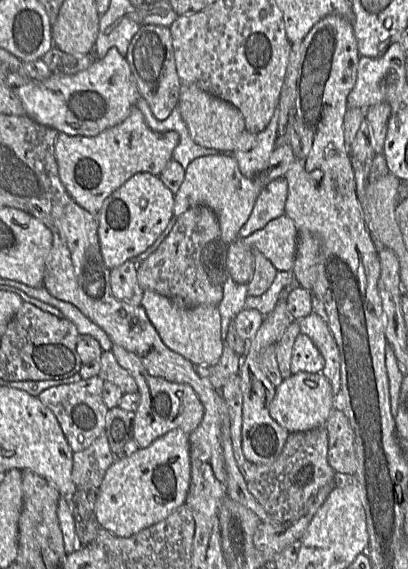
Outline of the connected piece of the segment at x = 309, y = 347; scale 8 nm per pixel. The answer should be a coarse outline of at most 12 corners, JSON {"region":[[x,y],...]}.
{"region":[[299,334],[290,370],[321,373],[325,360],[313,341]]}

